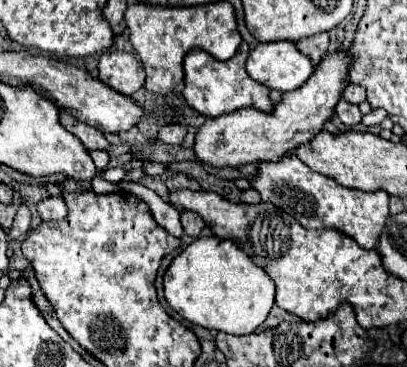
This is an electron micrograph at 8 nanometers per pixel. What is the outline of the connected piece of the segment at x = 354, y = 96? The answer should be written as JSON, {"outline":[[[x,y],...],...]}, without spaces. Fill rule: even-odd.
{"outline":[[[347,83],[345,91],[343,91],[343,99],[349,101],[349,103],[355,103],[359,105],[361,101],[365,101],[365,89],[361,85],[355,85],[355,83]]]}

